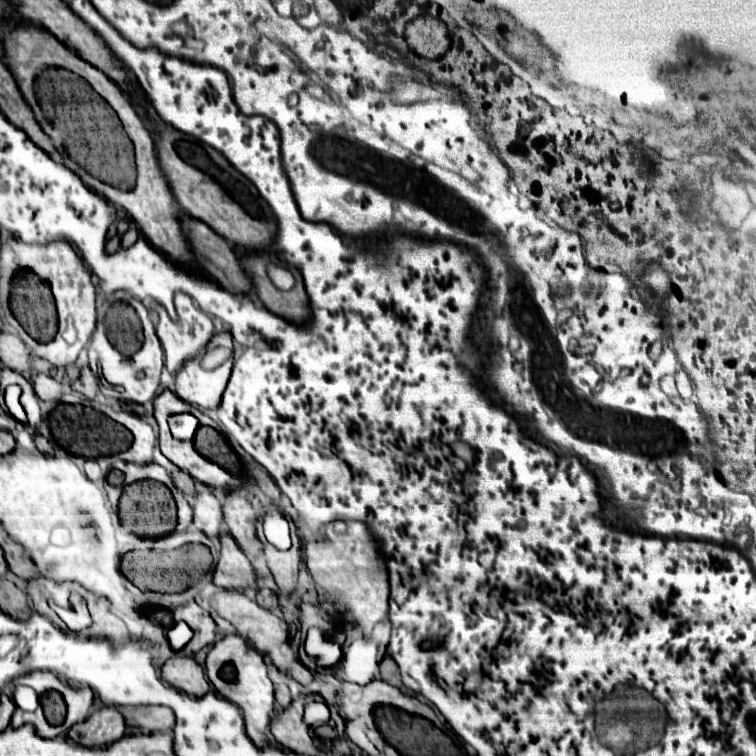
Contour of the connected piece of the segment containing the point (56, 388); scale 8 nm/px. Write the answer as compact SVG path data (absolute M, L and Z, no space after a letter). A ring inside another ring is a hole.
M38 374L34 377L32 387L36 395L42 401L58 402L62 395L61 384L53 377L46 374Z

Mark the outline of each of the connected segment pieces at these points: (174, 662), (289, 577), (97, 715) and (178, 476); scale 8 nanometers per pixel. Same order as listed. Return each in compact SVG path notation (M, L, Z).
M172 656L170 660L164 662L160 670L162 670L162 678L168 684L172 684L176 690L192 694L194 698L200 698L210 690L202 666L188 656Z
M294 538L292 548L286 552L276 550L270 544L264 544L264 554L268 560L268 568L282 592L292 594L298 580L298 568L300 568L300 540Z
M104 706L92 712L82 724L72 726L68 730L68 738L72 742L82 742L82 746L106 746L120 740L124 730L126 724L122 714L112 706Z
M178 470L173 476L173 481L175 486L185 494L196 495L193 479L189 474Z

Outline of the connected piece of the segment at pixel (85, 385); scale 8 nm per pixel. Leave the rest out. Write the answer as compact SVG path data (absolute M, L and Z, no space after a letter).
M84 367L78 379L80 380L76 380L73 384L74 390L82 393L90 401L94 401L99 388L97 376L89 367Z

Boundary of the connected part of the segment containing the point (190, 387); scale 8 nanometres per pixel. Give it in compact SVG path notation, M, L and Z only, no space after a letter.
M200 358L186 362L176 376L176 396L190 406L198 406L200 410L218 408L230 378L230 368L232 362L224 362L214 370L202 368Z

